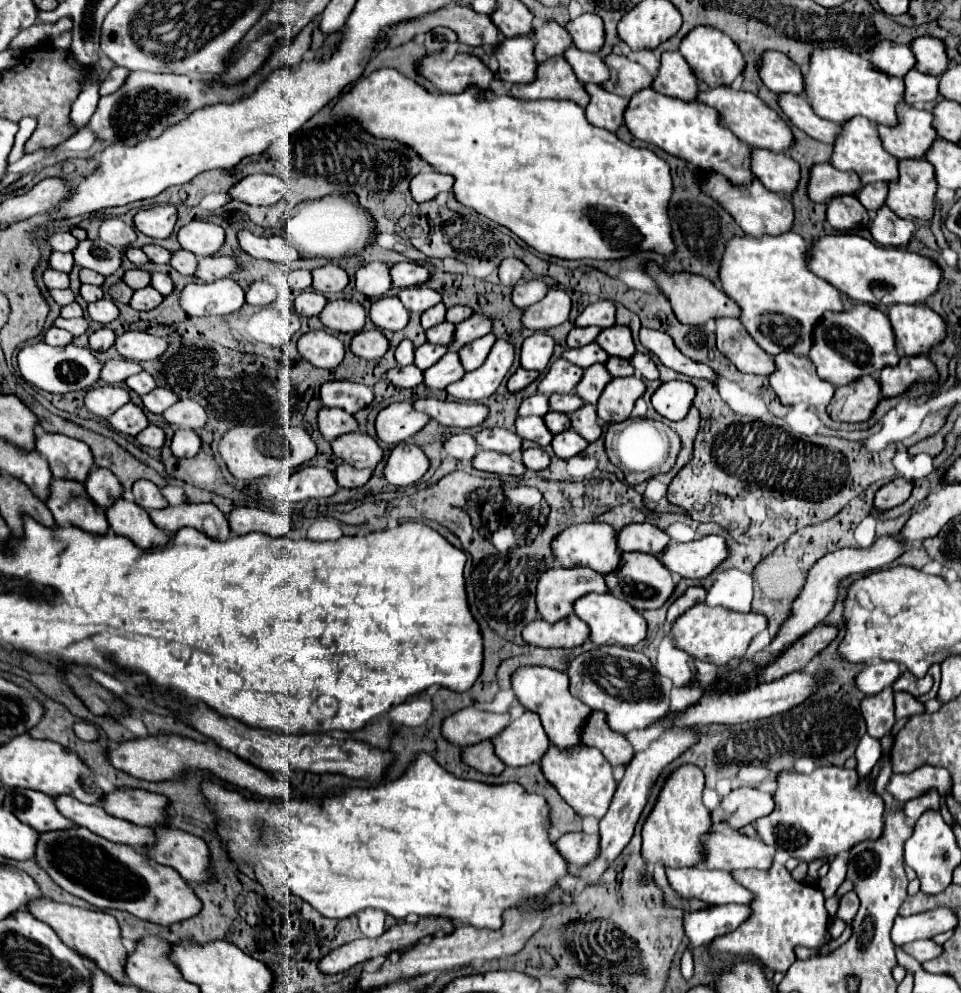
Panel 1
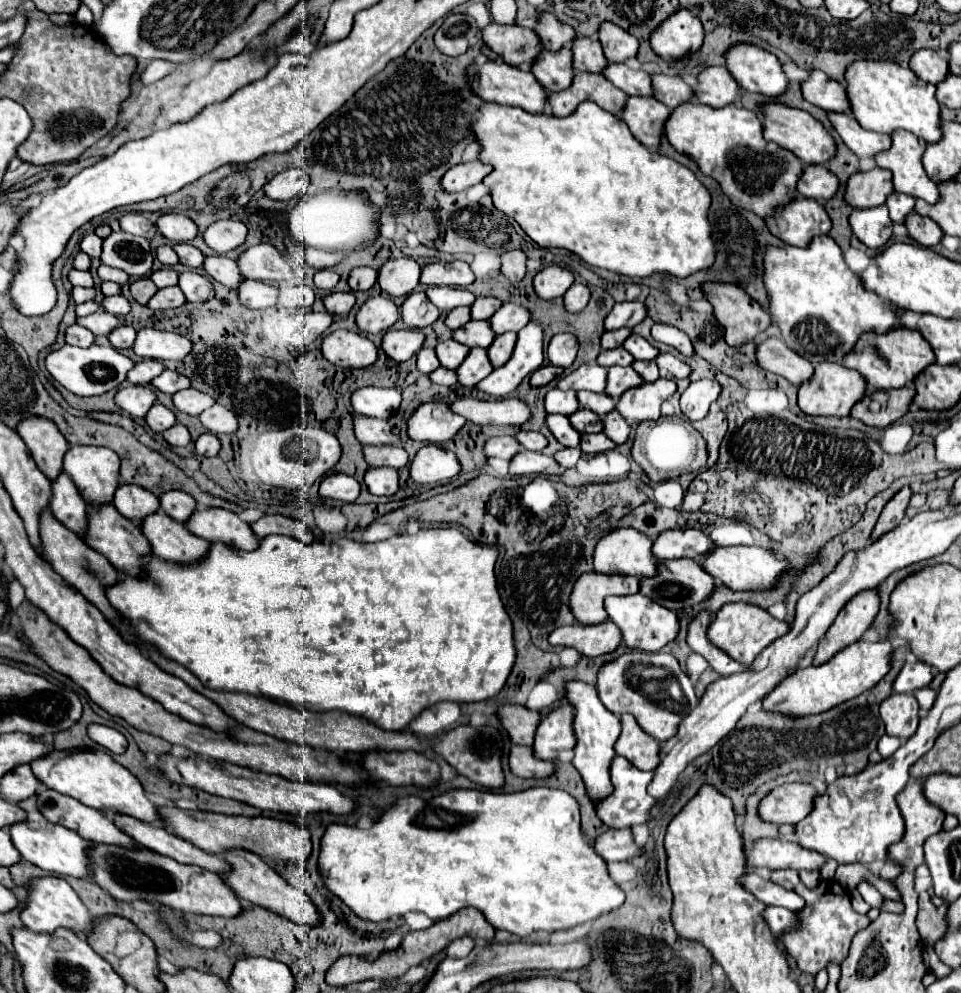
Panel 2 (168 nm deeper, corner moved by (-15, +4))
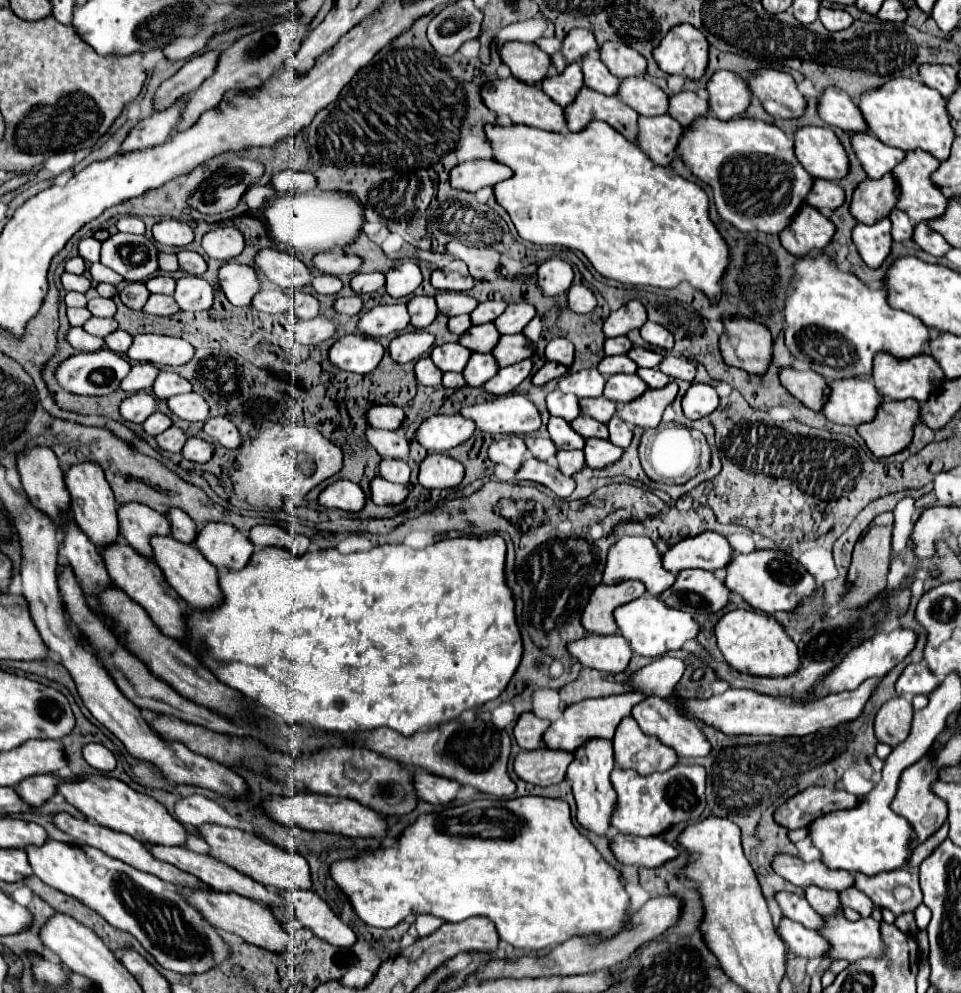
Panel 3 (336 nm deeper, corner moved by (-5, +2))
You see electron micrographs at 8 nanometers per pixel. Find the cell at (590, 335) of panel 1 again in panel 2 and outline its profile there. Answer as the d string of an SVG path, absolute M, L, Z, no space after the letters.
M619 328L619 330L605 332L603 338L601 338L601 346L603 346L603 350L619 348L619 346L623 346L623 340L627 340L627 336L631 336L629 328Z

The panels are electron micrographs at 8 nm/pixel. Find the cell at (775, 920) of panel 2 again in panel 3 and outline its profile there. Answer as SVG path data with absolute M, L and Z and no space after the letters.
M789 918L779 920L777 934L789 950L803 958L823 958L825 950L829 950L829 944L823 942L823 938L815 930L809 930Z

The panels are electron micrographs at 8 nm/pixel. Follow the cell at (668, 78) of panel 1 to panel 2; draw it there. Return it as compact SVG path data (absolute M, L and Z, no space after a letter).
M707 66L697 78L699 84L695 88L695 98L711 108L729 106L741 92L737 80L731 76L731 72L727 72L725 66Z

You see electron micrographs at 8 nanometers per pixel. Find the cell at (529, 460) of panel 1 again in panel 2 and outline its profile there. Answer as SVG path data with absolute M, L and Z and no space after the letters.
M563 448L563 450L559 450L557 454L555 454L555 460L563 466L563 468L573 468L577 462L579 462L579 458L581 458L581 448Z

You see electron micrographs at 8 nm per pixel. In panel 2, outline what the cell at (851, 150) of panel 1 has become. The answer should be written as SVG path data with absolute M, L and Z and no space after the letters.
M897 130L891 134L893 146L887 152L881 152L875 158L875 164L879 168L887 168L893 172L893 184L895 190L913 198L921 198L929 204L939 202L939 188L937 184L927 176L923 168L923 148L925 142L917 140L911 132Z

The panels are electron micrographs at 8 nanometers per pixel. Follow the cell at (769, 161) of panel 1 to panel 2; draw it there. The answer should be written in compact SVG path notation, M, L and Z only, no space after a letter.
M805 166L803 176L797 184L797 192L805 198L813 198L817 202L831 200L839 190L837 176L825 166Z

